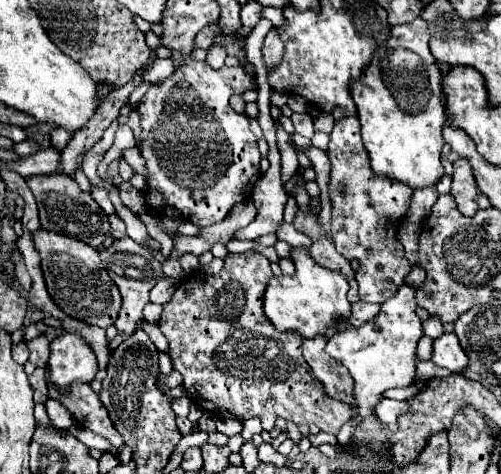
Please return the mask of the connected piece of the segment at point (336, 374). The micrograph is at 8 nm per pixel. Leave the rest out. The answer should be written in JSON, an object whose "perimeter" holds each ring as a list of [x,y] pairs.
{"perimeter":[[[317,335],[315,339],[303,339],[303,357],[331,399],[353,403],[353,377],[341,363],[325,353],[323,335]]]}

